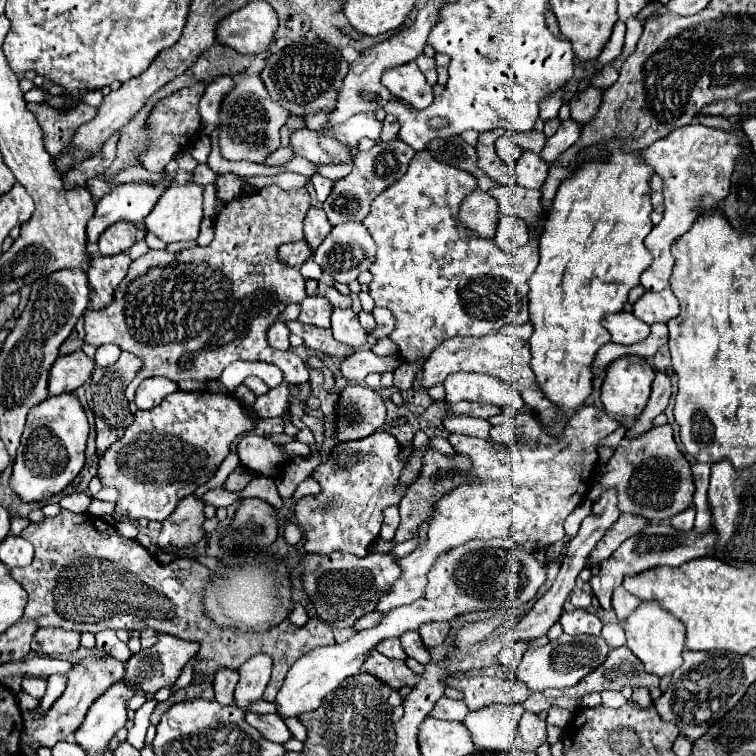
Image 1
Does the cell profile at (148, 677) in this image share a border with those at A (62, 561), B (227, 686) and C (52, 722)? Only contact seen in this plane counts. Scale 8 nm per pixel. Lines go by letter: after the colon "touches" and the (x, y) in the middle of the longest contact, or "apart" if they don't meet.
A: touches (183, 639)
B: apart
C: touches (124, 671)

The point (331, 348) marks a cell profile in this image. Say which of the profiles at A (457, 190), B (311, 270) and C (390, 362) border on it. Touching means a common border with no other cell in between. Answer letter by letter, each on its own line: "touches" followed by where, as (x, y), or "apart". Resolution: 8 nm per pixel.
A: apart
B: apart
C: touches (348, 355)

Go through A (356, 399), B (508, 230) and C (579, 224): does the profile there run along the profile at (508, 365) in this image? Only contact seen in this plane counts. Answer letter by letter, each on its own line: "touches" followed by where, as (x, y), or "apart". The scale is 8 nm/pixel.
A: apart
B: apart
C: touches (536, 381)

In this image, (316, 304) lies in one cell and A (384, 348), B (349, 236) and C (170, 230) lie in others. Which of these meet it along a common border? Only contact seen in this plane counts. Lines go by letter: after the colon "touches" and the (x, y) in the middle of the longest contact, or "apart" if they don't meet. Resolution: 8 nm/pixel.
A: apart
B: apart
C: apart

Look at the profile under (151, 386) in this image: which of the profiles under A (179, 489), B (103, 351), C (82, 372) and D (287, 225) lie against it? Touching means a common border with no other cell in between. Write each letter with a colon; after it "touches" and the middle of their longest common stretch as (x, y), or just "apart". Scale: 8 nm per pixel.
A: touches (159, 402)
B: apart
C: apart
D: touches (150, 377)

